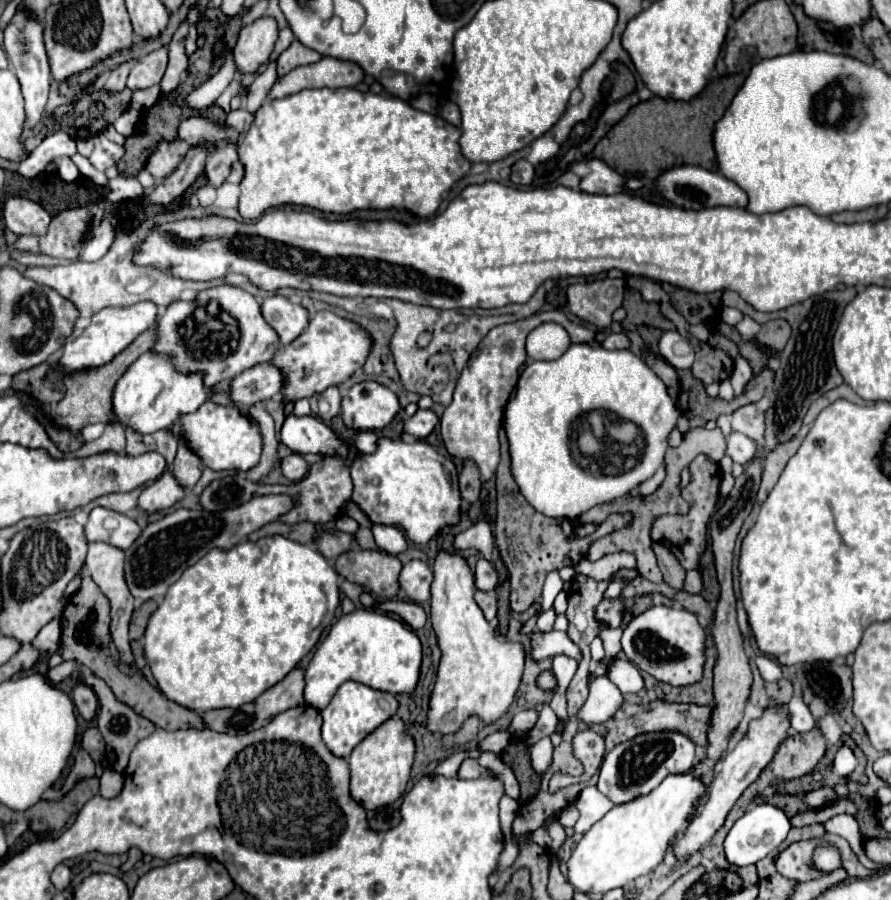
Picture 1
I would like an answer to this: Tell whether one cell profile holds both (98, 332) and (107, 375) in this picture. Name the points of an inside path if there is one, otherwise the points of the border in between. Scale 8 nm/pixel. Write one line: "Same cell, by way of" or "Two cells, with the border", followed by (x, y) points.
Two cells, with the border (67, 373), (73, 374), (83, 372), (83, 369), (101, 368), (103, 365), (111, 362), (118, 354), (121, 354), (139, 335)

